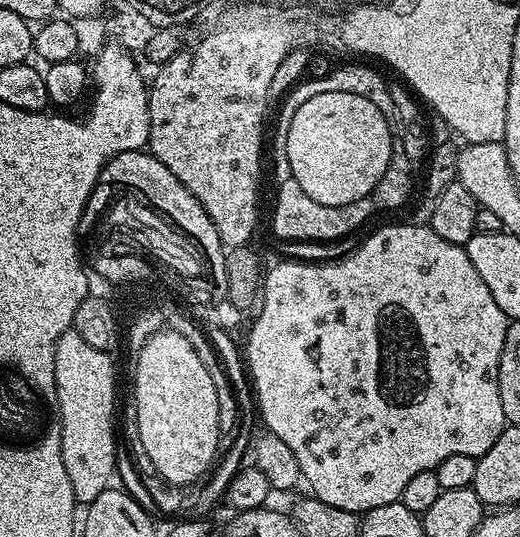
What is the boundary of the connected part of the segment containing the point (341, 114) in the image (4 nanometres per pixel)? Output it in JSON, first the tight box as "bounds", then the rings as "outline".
{"bounds":[284,92,396,206],"outline":[[[320,92],[320,96],[312,96],[312,100],[304,100],[300,108],[296,108],[296,116],[292,116],[292,124],[288,124],[288,144],[284,147],[286,162],[290,165],[289,177],[299,184],[302,191],[316,204],[321,206],[343,206],[352,204],[372,188],[384,176],[384,168],[388,168],[391,154],[395,153],[396,142],[390,139],[392,127],[386,117],[372,104],[372,100],[364,100],[364,96],[352,96],[352,92]]]}

